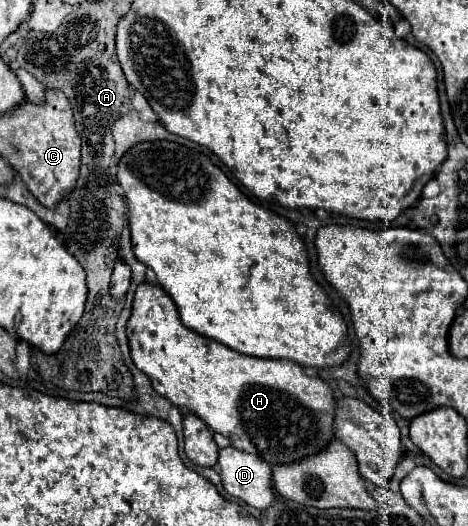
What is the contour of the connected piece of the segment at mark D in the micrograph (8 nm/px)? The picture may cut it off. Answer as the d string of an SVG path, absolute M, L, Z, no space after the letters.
M223 447L219 449L217 465L223 487L229 495L257 509L267 509L275 501L271 465L257 455L249 455L235 447Z

